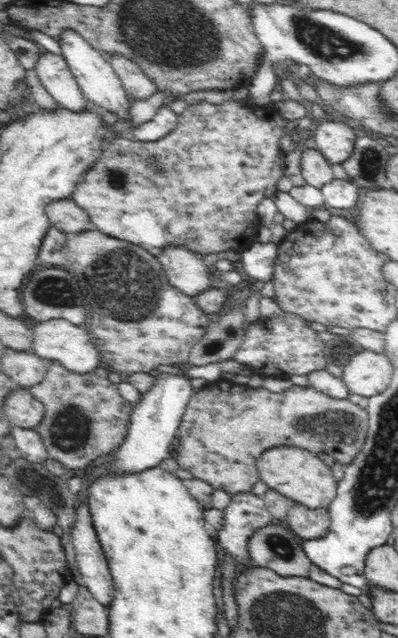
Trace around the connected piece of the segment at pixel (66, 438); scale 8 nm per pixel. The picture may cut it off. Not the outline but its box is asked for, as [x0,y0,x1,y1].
[29,361,134,474]

